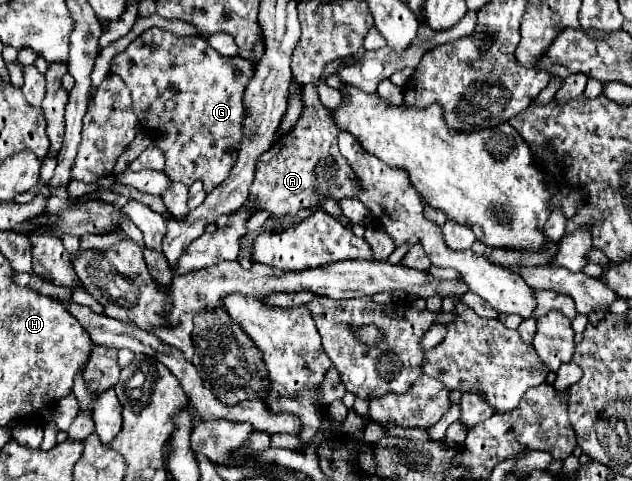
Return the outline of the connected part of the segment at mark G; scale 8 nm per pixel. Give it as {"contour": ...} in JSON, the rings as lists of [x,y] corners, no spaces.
{"contour":[[[150,28],[142,32],[132,44],[114,56],[112,72],[118,74],[132,92],[132,108],[138,116],[138,122],[144,134],[156,142],[166,154],[166,168],[168,174],[176,182],[184,182],[190,186],[196,178],[204,182],[204,190],[212,192],[228,172],[236,164],[238,148],[244,138],[244,90],[254,74],[254,64],[246,58],[234,56],[224,58],[220,56],[204,38],[198,36],[176,36],[168,30]]]}

